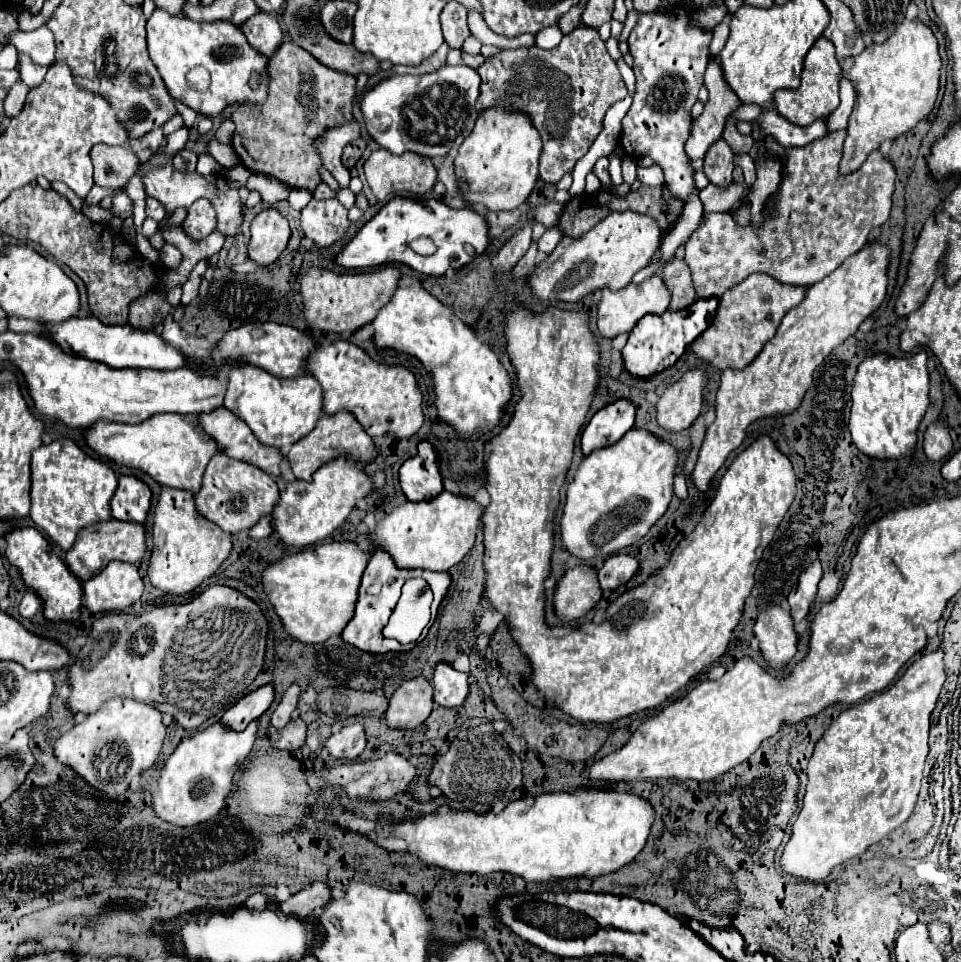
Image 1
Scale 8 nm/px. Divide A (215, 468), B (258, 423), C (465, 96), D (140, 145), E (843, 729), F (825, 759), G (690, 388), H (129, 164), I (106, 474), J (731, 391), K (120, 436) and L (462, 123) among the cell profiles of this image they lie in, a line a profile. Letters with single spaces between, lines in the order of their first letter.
A
B
C L
D
E F
G
H
I
J
K

